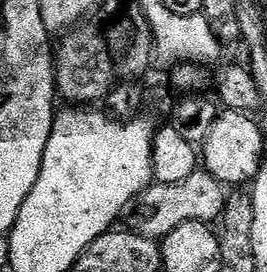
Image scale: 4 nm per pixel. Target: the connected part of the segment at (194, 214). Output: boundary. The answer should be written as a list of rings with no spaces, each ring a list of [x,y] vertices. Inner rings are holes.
[[[205,171],[193,173],[184,183],[164,183],[163,185],[152,183],[138,196],[129,210],[129,228],[145,237],[165,239],[169,233],[176,231],[176,227],[184,223],[217,222],[225,211],[227,196],[227,186]]]

